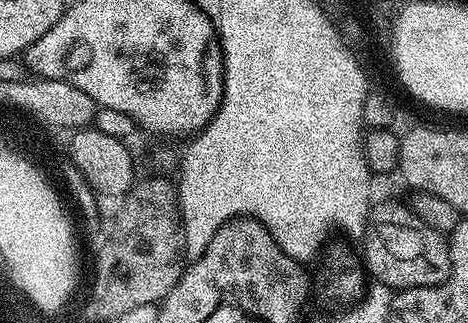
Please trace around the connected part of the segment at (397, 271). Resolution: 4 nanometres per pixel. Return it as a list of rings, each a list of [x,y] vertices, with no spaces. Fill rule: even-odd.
[[[398,201],[375,204],[366,220],[366,231],[360,244],[365,272],[377,284],[386,285],[392,291],[439,285],[450,274],[450,246],[447,238],[424,224],[409,204],[402,202],[401,205]]]

